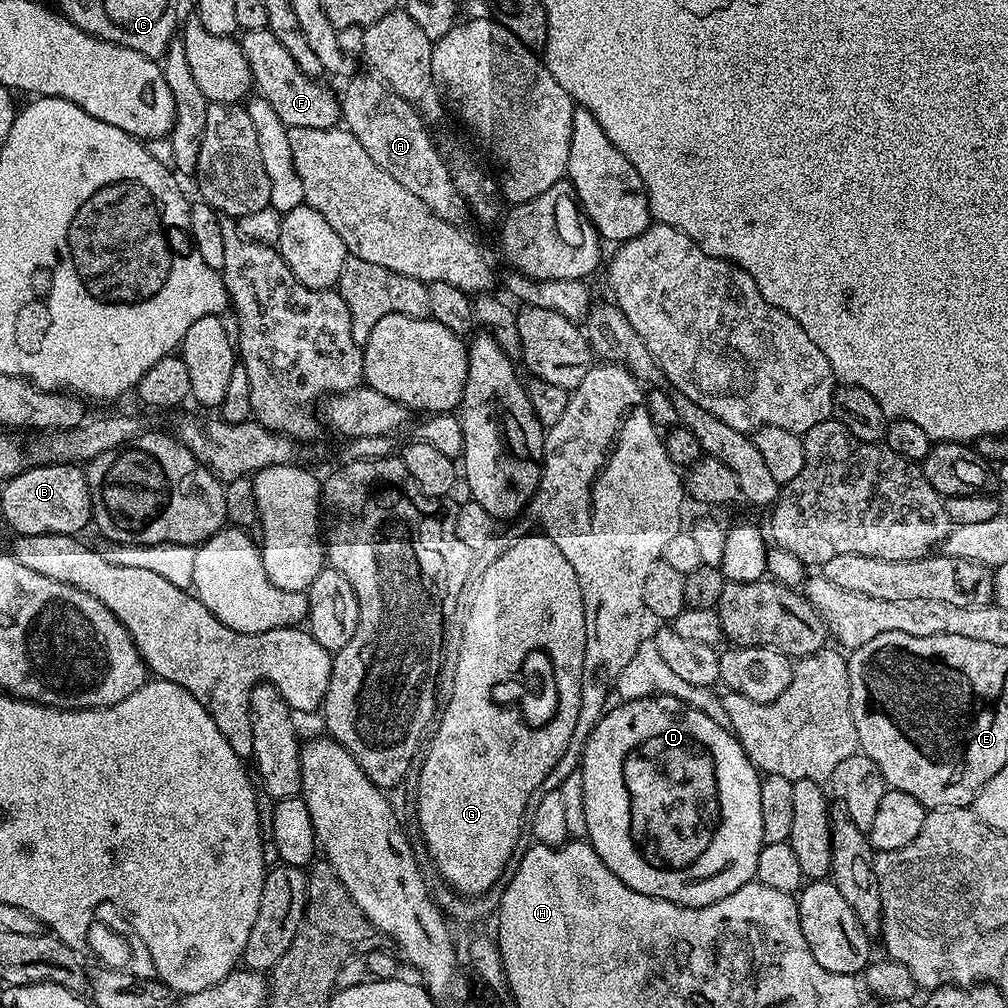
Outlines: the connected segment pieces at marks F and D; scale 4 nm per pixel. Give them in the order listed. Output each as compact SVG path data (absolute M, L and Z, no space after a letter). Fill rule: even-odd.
M270 29L250 30L239 37L242 46L242 54L246 54L246 62L250 66L252 83L259 99L270 102L282 118L285 126L290 128L309 128L310 130L326 130L335 128L341 123L340 96L332 93L315 77L307 76L290 58L290 50L274 38ZM260 91L260 92L259 92Z
M651 696L645 700L630 700L617 703L617 708L609 707L593 726L589 738L584 743L582 763L579 772L584 783L584 805L586 806L586 837L592 849L610 866L610 870L630 890L638 890L638 894L653 896L666 902L680 904L684 908L701 908L710 906L738 890L742 886L756 880L758 854L764 849L762 834L762 801L760 793L761 773L748 760L744 747L732 735L728 728L718 726L714 718L702 714L698 709L682 703L678 698L669 696Z

